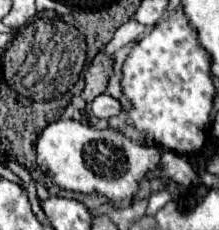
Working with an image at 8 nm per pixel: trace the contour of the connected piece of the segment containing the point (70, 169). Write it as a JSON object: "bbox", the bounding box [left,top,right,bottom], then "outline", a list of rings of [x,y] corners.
{"bbox":[37,120,159,208],"outline":[[[57,120],[49,124],[37,140],[37,164],[53,184],[81,194],[99,192],[117,208],[131,206],[141,178],[157,166],[155,156],[159,154],[159,148],[135,144],[111,128],[97,130],[75,120]]]}

